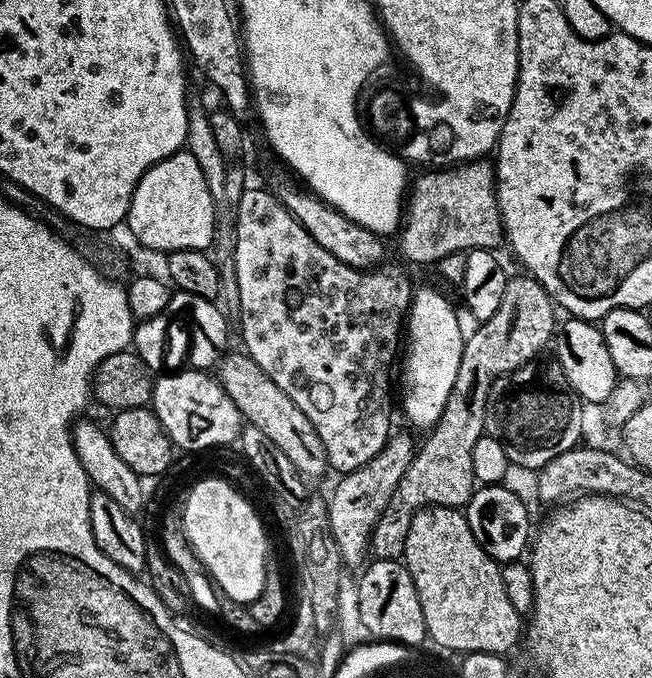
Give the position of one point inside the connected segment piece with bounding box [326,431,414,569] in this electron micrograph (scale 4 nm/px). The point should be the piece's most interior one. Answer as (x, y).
(360, 497)

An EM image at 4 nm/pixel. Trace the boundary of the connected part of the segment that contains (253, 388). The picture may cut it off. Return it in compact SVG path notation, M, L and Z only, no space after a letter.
M229 351L218 365L218 379L234 406L238 406L241 417L247 423L258 426L258 430L262 430L262 434L266 434L266 438L270 438L270 442L274 442L274 446L278 446L278 450L282 450L282 454L294 462L301 477L320 476L324 471L329 471L326 450L322 446L322 438L318 438L318 430L314 430L306 414L302 414L302 410L298 410L298 406L286 398L286 393L274 386L258 362L254 362L243 351Z

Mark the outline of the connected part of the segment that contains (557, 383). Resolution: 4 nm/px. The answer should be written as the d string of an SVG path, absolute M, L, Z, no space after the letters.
M537 358L520 368L515 368L507 376L499 376L490 386L490 394L486 398L487 435L502 442L502 450L506 450L509 465L520 468L538 470L550 462L550 458L558 458L558 454L566 454L566 450L577 447L581 443L580 435L584 432L585 401L568 385L562 366L554 358Z

